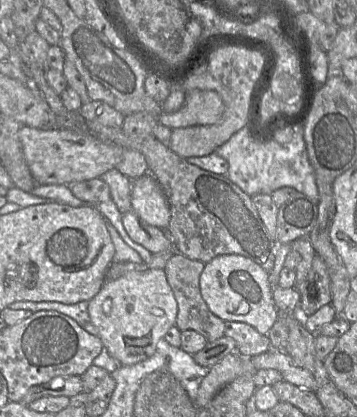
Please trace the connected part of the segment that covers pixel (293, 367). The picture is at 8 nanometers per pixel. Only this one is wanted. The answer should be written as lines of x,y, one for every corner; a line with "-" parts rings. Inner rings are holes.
273,348
250,358
256,371
273,369
281,373
283,381
315,392
317,382
310,371
298,365
285,351

